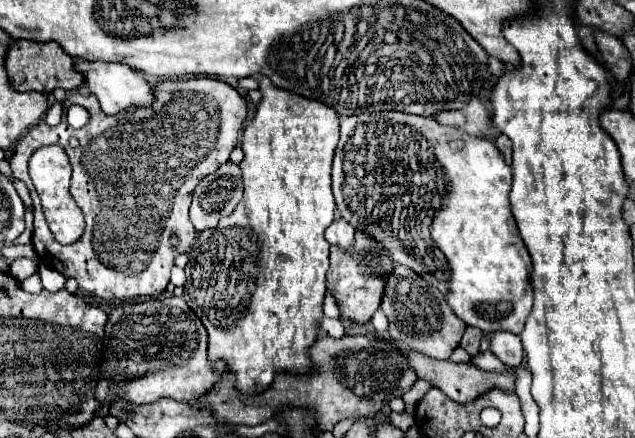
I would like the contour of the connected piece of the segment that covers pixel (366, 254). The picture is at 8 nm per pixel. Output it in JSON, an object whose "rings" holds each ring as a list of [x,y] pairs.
{"rings":[[[355,230],[355,244],[353,250],[341,250],[339,246],[331,246],[331,266],[327,272],[327,286],[333,292],[341,318],[355,322],[369,322],[375,314],[375,310],[381,304],[381,294],[385,290],[385,274],[393,270],[395,262],[389,258],[387,248],[383,248],[379,242],[373,242],[369,234],[361,234],[361,230]]]}

